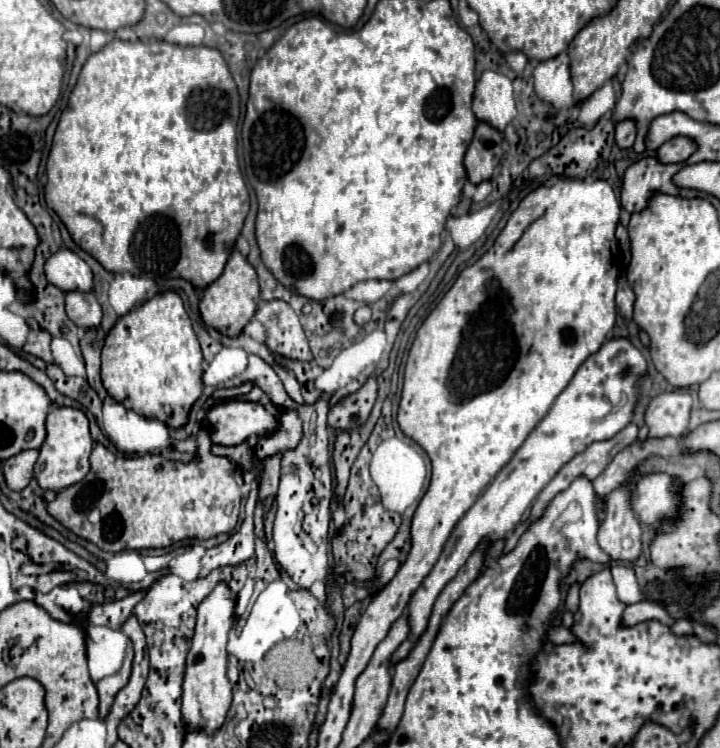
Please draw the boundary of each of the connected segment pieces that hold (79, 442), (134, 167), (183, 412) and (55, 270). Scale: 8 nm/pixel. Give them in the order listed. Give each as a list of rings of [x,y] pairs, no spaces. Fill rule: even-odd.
[[[54,408],[46,420],[46,432],[48,436],[40,448],[40,456],[38,456],[34,474],[36,474],[40,488],[58,492],[58,490],[64,490],[80,482],[88,474],[90,470],[88,458],[90,458],[94,440],[90,436],[90,422],[86,414],[78,408]]]
[[[112,40],[102,50],[88,56],[78,76],[78,82],[70,94],[68,106],[60,116],[46,162],[46,176],[48,176],[48,184],[44,188],[46,204],[60,216],[74,242],[90,256],[94,256],[108,272],[130,272],[134,276],[144,276],[144,278],[184,278],[198,288],[206,288],[222,274],[230,250],[234,248],[234,240],[238,238],[250,208],[248,188],[240,174],[238,156],[236,156],[238,118],[240,118],[238,90],[226,66],[226,60],[216,48],[178,46],[178,44],[168,44],[164,40],[148,40],[148,42]]]
[[[168,290],[156,294],[142,306],[118,318],[114,328],[108,332],[102,348],[102,382],[116,402],[132,408],[134,412],[140,412],[142,416],[156,416],[158,420],[164,420],[168,428],[180,428],[188,420],[190,406],[200,398],[204,388],[202,352],[198,338],[192,330],[192,322],[184,310],[182,298],[176,292]]]
[[[60,248],[46,260],[46,276],[48,280],[58,286],[62,292],[80,290],[90,292],[92,290],[92,270],[90,266],[72,250]]]

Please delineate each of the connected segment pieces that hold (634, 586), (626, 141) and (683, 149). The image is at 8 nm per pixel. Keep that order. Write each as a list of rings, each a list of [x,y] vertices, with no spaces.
[[[612,566],[612,576],[618,588],[618,600],[624,604],[634,604],[634,602],[642,602],[644,600],[644,592],[638,586],[638,580],[634,576],[632,568],[626,566]]]
[[[624,120],[620,124],[616,124],[616,146],[626,150],[634,144],[634,136],[636,136],[636,128],[634,128],[634,122],[632,120]]]
[[[678,136],[678,138],[672,138],[672,140],[664,142],[664,144],[656,150],[656,158],[658,158],[658,162],[662,162],[662,164],[678,164],[678,162],[688,160],[688,156],[690,156],[694,150],[696,150],[694,140],[684,138],[684,136]]]

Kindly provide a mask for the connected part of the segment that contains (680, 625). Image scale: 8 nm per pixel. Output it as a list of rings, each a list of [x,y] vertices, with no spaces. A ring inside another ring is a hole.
[[[678,618],[678,620],[670,626],[670,630],[672,630],[676,636],[690,636],[690,634],[694,634],[694,626],[692,626],[692,622],[686,620],[686,618]]]

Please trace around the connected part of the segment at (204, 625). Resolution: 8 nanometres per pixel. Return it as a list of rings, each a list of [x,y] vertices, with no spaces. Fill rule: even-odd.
[[[226,582],[216,584],[216,588],[202,600],[198,606],[196,632],[190,644],[188,660],[186,660],[186,676],[182,684],[182,720],[188,730],[192,728],[208,728],[208,732],[216,732],[224,720],[232,702],[232,686],[226,678],[226,644],[228,632],[234,624],[234,606],[236,594],[230,590]]]

